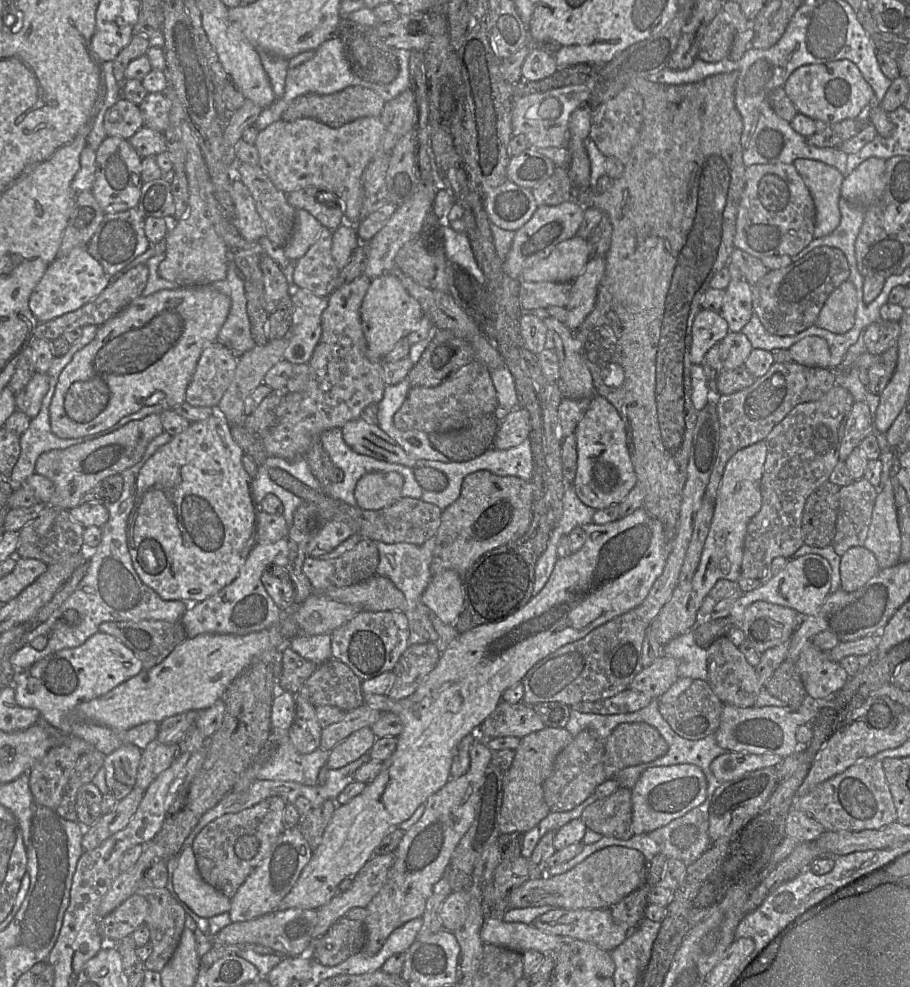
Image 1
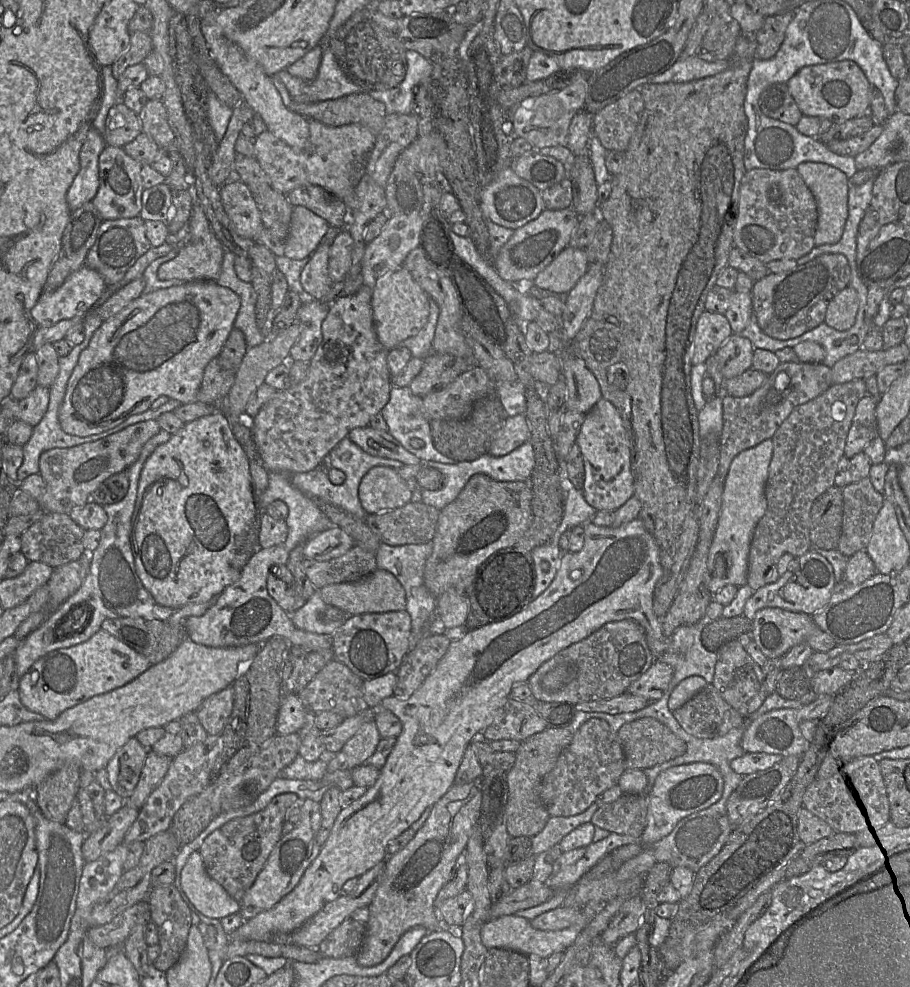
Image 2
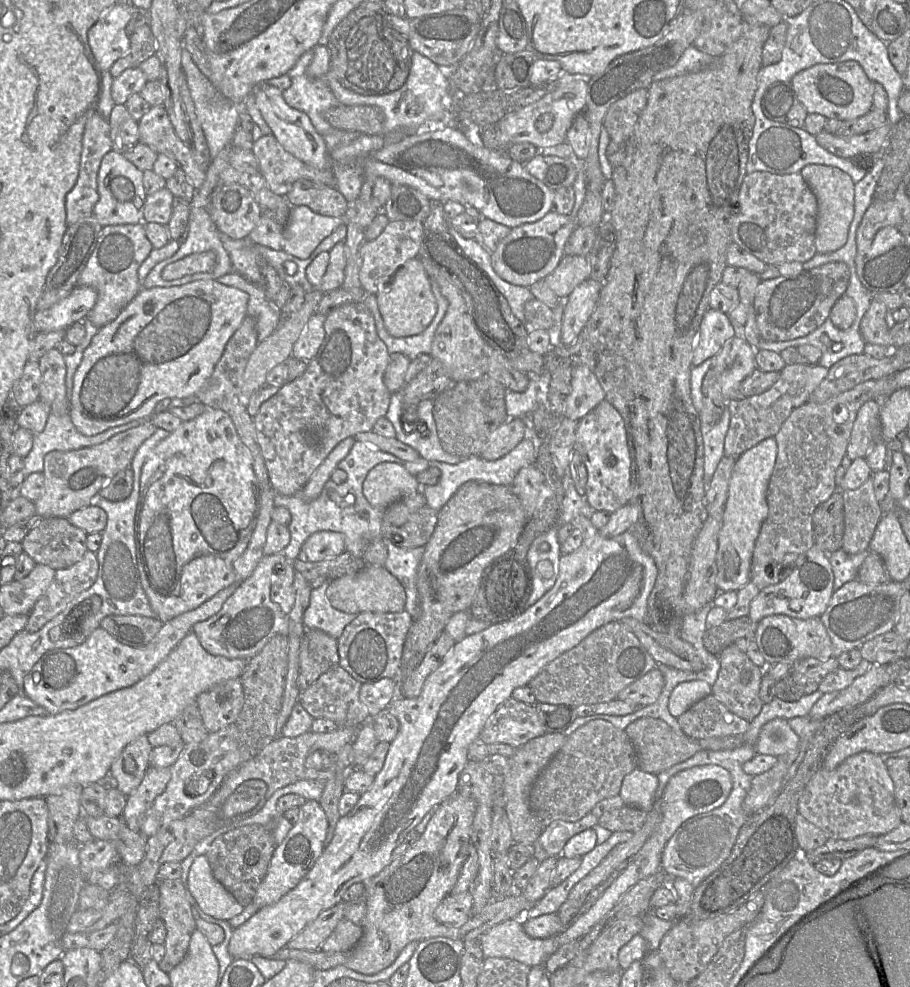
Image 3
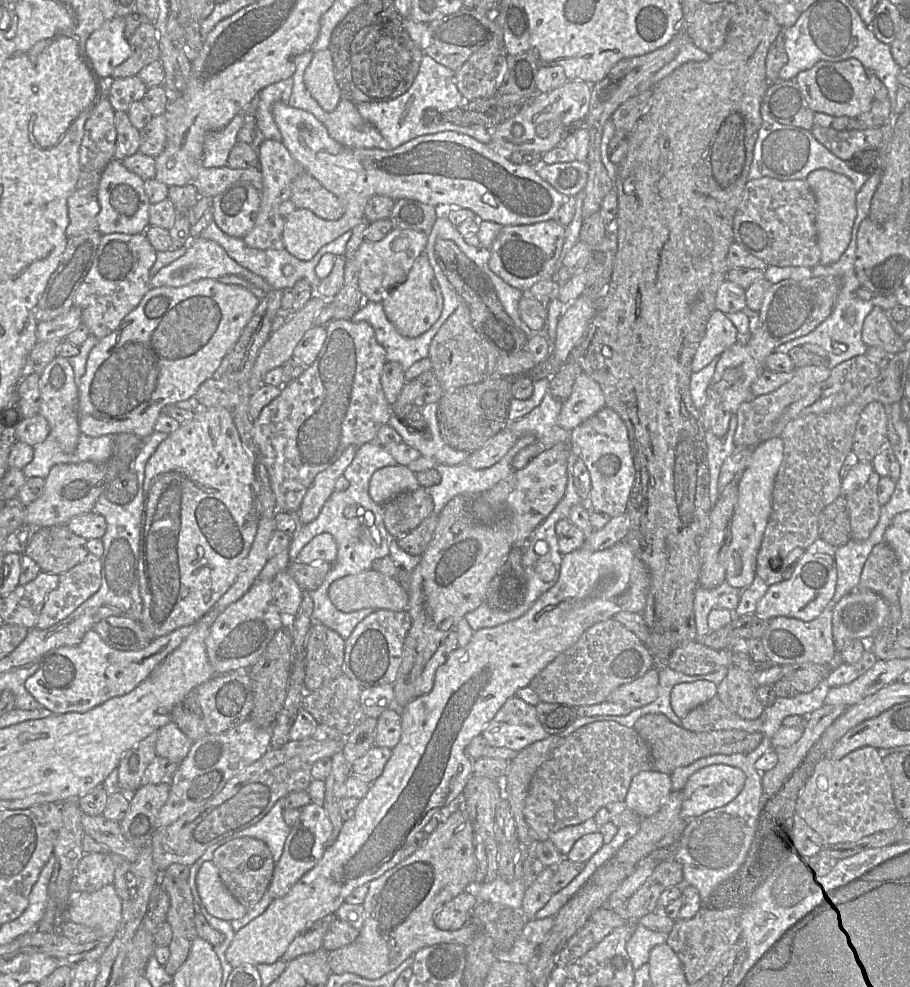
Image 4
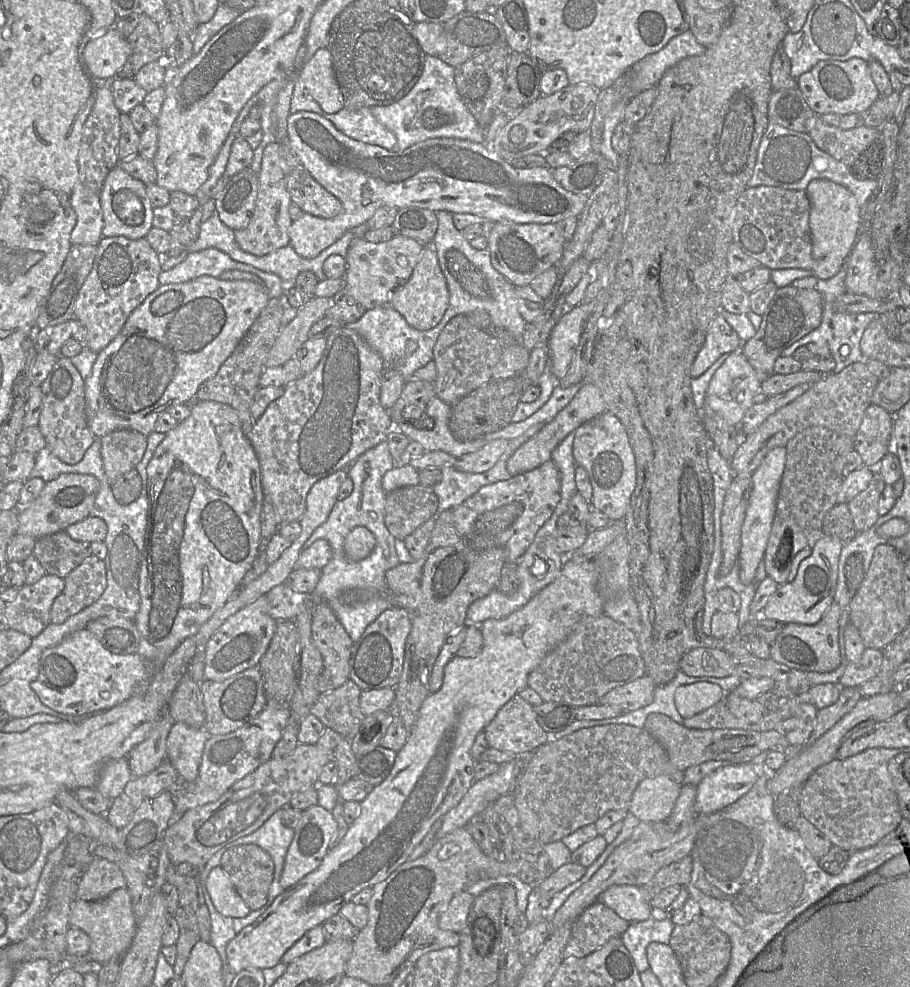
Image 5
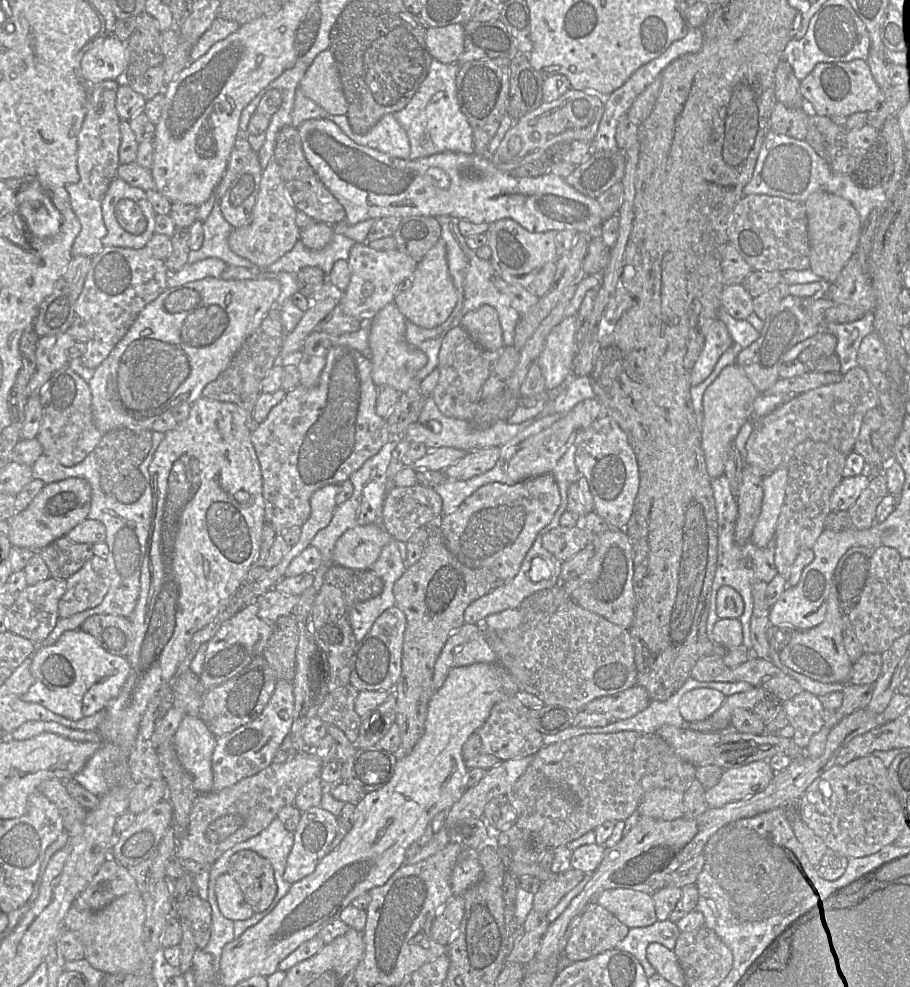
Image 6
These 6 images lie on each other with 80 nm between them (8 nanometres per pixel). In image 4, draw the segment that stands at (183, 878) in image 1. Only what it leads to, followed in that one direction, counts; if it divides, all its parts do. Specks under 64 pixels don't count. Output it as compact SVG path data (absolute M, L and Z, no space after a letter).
M205 861L201 865L196 876L196 885L205 909L214 917L232 921L247 913L248 909L223 884L212 861Z

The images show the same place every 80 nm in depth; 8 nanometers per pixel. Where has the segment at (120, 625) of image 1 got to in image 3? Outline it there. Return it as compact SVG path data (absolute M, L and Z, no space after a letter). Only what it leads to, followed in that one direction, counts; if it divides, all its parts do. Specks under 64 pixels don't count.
M110 615L101 621L100 627L124 645L143 648L155 638L162 625L157 617Z

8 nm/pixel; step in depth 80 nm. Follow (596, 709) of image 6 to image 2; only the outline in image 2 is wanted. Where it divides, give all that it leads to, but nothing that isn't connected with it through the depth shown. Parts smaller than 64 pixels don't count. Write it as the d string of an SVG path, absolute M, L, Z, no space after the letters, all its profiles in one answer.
M655 660L651 667L628 687L627 692L654 702L664 695L673 675L674 670L670 665Z

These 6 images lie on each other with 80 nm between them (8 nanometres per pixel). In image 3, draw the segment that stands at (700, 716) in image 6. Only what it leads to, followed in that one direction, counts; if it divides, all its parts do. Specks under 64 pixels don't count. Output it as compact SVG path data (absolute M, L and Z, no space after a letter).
M703 680L686 681L678 684L669 698L669 712L678 718L693 704L712 694L712 686Z

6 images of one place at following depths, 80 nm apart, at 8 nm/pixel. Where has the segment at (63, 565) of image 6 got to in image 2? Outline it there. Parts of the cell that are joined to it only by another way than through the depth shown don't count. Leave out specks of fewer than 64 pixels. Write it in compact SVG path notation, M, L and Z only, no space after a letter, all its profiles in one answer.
M47 512L22 533L20 552L28 561L42 562L56 568L88 554L83 545L84 533L85 530L68 514Z

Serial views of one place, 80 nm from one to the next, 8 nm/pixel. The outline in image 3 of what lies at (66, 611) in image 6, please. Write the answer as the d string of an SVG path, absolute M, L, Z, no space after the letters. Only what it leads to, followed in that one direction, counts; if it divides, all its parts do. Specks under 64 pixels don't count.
M88 550L74 565L56 570L51 584L28 615L24 630L38 631L65 610L75 597L94 584L98 575L98 567L96 553Z

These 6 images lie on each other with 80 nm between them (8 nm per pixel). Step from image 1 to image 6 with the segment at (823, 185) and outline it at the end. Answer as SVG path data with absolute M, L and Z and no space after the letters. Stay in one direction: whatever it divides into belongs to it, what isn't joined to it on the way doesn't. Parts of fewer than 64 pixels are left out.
M816 191L805 201L810 245L810 269L826 283L833 283L855 254L861 220L850 201L835 194Z

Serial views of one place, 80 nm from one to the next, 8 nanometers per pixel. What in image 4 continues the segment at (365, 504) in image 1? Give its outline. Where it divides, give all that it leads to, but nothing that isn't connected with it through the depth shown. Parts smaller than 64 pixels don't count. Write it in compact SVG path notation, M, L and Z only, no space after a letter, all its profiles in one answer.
M406 465L386 466L376 470L369 481L369 495L378 504L420 487L416 474Z

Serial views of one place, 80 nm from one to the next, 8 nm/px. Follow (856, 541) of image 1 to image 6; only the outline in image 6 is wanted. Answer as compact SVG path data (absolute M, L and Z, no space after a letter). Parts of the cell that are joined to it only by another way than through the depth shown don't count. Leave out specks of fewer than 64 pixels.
M869 470L871 478L856 502L848 510L854 528L868 529L875 523L876 510L882 499L889 493L886 476L882 470Z

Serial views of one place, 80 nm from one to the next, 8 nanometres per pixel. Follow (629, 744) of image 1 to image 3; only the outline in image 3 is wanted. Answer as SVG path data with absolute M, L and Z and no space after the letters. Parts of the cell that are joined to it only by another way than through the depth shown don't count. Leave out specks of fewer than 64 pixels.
M652 717L637 719L630 723L624 731L635 749L638 760L637 768L653 774L659 774L685 761L701 750L731 750L740 747L744 743L744 738L740 735L703 739L691 738L686 734L677 733L665 721Z

